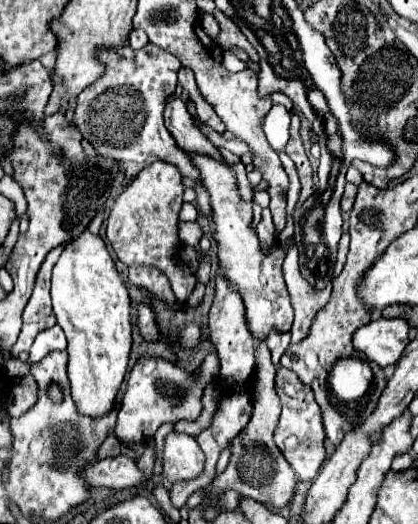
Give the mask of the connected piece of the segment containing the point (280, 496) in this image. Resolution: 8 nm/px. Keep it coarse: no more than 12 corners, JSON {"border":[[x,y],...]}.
{"border":[[265,342],[257,386],[231,462],[209,486],[283,508],[297,476],[273,442],[281,402]]}

